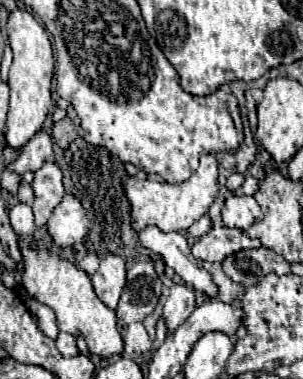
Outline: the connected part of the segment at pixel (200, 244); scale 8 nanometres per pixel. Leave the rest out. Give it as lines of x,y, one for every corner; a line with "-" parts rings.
213,227
207,235
197,239
191,247
193,257
199,261
217,261
221,263
227,255
237,253
241,249
255,249
261,241
247,237
241,229
229,229
229,227

